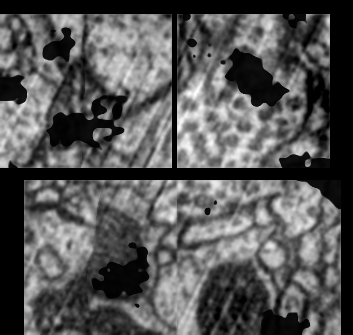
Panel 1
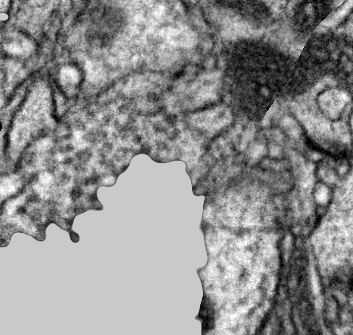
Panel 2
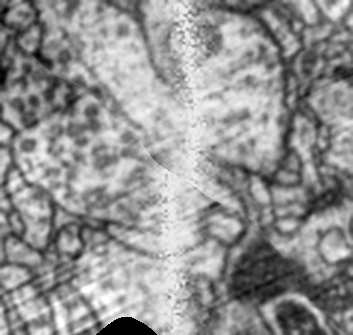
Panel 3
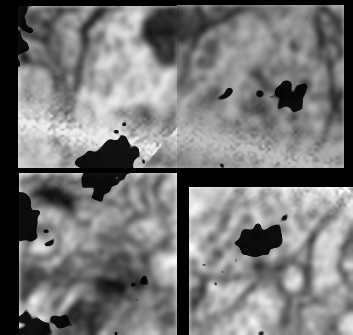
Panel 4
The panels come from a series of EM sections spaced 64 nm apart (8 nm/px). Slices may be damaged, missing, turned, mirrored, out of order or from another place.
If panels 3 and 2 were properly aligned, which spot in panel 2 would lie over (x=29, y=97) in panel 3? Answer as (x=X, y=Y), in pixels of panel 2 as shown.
(x=31, y=221)

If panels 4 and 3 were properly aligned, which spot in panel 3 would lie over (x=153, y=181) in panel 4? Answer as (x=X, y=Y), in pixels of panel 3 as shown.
(x=249, y=206)

